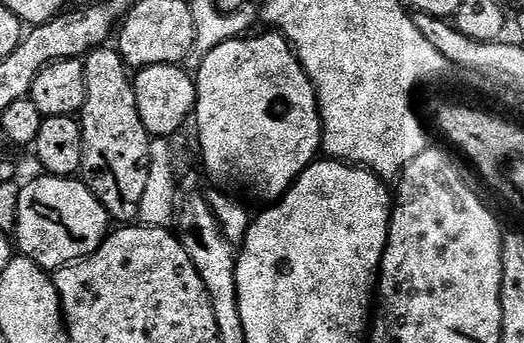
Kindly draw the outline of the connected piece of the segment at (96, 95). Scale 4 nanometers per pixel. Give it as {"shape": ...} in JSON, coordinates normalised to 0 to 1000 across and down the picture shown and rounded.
{"shape":[[[198,131],[168,149],[158,172],[166,280],[151,362],[158,367],[158,496],[155,519],[166,548],[200,598],[206,627],[227,656],[250,656],[265,638],[269,574],[277,574],[277,539],[284,539],[288,490],[290,397],[282,394],[277,364],[269,364],[269,329],[261,329],[258,248],[246,216],[242,181],[227,163],[218,134]]]}

